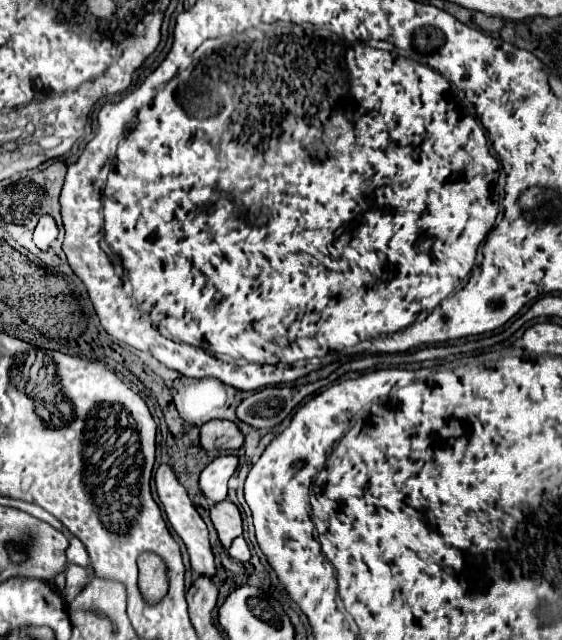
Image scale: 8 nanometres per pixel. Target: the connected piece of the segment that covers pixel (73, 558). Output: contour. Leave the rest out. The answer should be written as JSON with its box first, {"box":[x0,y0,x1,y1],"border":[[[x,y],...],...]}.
{"box":[67,536,89,566],"border":[[[71,536],[71,538],[69,538],[67,562],[69,562],[69,564],[81,564],[81,566],[87,566],[87,564],[89,564],[87,550],[85,550],[85,546],[83,546],[75,536]]]}

